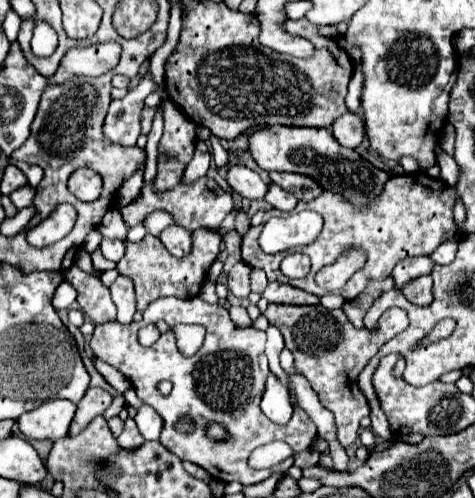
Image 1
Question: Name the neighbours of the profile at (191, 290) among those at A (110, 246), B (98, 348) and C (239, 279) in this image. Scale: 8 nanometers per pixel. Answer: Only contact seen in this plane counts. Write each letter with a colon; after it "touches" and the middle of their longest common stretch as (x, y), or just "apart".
A: touches (124, 253)
B: touches (168, 296)
C: apart

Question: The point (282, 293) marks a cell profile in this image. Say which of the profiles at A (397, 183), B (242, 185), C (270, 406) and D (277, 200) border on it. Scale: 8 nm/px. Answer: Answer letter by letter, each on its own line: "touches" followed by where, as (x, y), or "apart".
A: touches (295, 287)
B: apart
C: apart
D: apart

